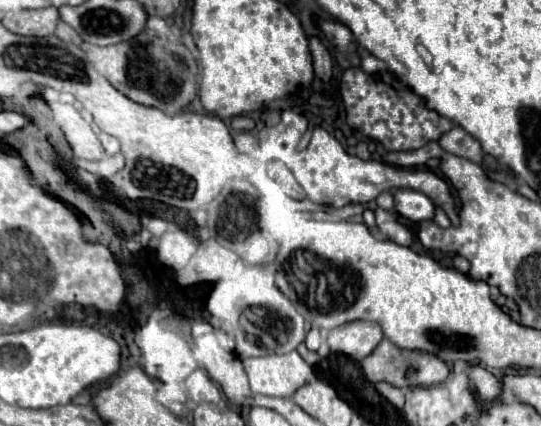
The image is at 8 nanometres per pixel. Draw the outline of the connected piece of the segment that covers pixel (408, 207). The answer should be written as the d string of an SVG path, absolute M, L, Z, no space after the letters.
M397 189L395 191L395 211L409 221L427 221L435 215L435 205L427 195L413 189Z

